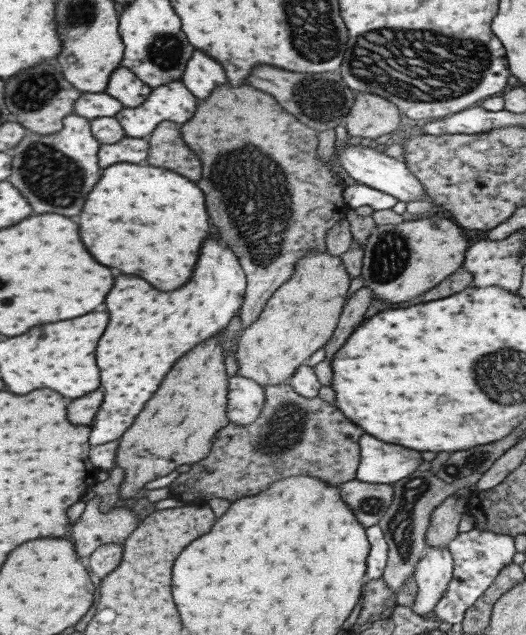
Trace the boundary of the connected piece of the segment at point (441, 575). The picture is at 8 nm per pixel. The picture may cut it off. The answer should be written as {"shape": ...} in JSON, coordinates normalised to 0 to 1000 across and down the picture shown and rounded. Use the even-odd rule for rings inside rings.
{"shape":[[[812,858],[787,902],[795,935],[781,959],[791,969],[804,973],[817,970],[859,912],[861,887],[863,880],[852,861]]]}

